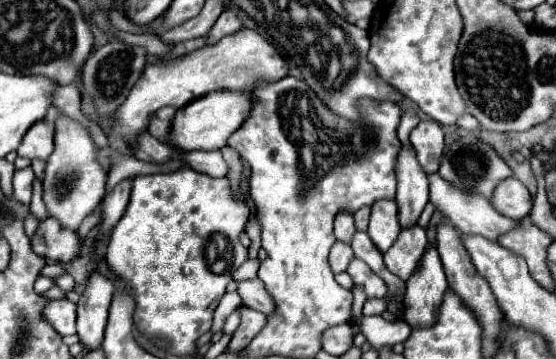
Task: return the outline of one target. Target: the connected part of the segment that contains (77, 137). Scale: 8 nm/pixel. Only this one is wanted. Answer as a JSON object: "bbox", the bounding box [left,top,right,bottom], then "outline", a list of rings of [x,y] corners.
{"bbox":[43,114,107,230],"outline":[[[61,114],[55,130],[55,152],[47,160],[45,180],[43,180],[43,200],[47,204],[49,216],[57,218],[65,228],[77,230],[87,214],[91,214],[105,196],[107,172],[95,162],[99,148],[91,140],[89,132],[75,120]]]}

